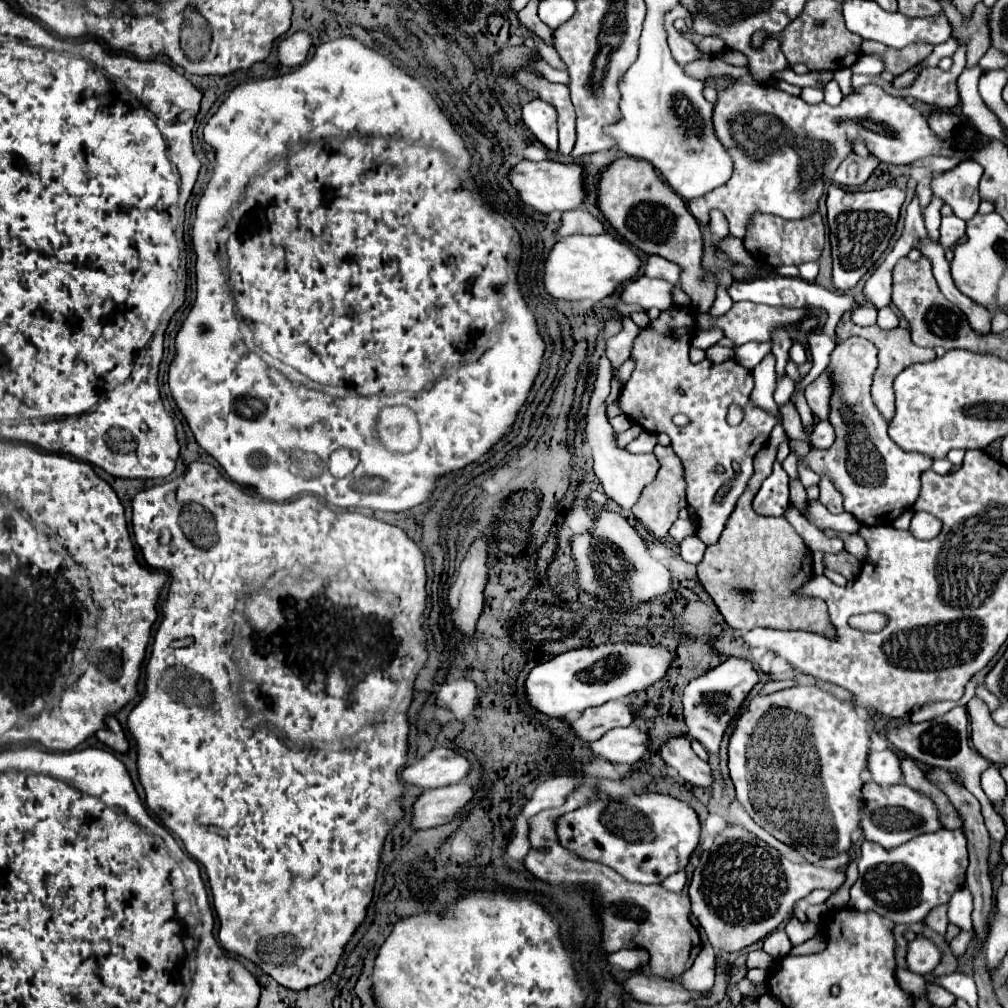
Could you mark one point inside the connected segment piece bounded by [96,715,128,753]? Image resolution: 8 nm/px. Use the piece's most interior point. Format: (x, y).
(113, 736)

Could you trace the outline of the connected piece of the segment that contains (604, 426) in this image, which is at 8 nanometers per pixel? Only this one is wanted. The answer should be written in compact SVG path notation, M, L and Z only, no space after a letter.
M601 357L598 368L596 370L596 379L594 381L594 393L590 398L590 411L588 411L588 427L586 427L586 435L588 435L588 443L592 449L594 459L594 473L600 479L604 493L616 501L620 507L630 509L638 499L642 489L654 481L656 471L658 471L658 461L654 453L648 455L632 455L626 449L620 449L616 445L616 433L608 421L606 415L606 398L611 392L612 367L608 357Z

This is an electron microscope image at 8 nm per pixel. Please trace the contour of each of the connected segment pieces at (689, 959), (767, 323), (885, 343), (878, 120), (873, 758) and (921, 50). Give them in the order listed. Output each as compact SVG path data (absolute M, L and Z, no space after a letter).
M586 775L586 783L576 789L562 807L540 811L536 817L530 817L530 853L524 859L526 869L546 883L556 885L590 885L594 889L594 905L602 917L602 943L600 947L608 953L620 949L648 949L652 957L652 975L664 979L676 979L684 971L688 971L702 949L700 933L690 923L690 897L686 893L674 893L656 885L642 885L626 881L620 873L610 869L608 865L588 861L578 857L576 853L560 847L556 835L556 821L582 805L588 805L596 795L596 787L592 777Z
M740 301L740 303L734 303L732 309L720 317L712 317L710 313L694 313L694 323L696 323L696 329L718 327L722 329L724 337L728 337L736 345L742 345L748 341L760 341L760 343L768 341L772 327L784 327L790 323L798 323L804 317L806 317L806 309L778 309L778 307L768 307L768 305L756 305L750 301Z
M849 320L840 321L838 327L836 327L836 335L839 339L845 340L854 335L860 335L860 337L866 337L870 339L876 347L878 347L878 359L880 359L880 365L876 369L876 375L874 375L874 383L872 383L872 401L876 405L876 409L880 411L880 415L886 419L886 421L892 421L894 417L894 391L890 391L890 385L894 383L896 375L900 371L904 371L906 367L914 365L914 363L928 363L936 357L936 353L932 349L924 349L924 347L918 347L912 343L910 339L910 333L902 327L896 327L896 329L880 329L878 325L872 325L872 327L856 327L856 324L850 324Z
M734 81L726 87L726 91L720 95L714 107L714 127L716 135L720 135L720 141L724 141L724 147L728 147L728 153L736 163L736 173L728 183L724 183L724 187L718 187L704 199L692 199L692 203L688 203L688 209L698 219L700 225L708 225L710 211L720 209L730 223L730 233L740 239L744 237L748 217L752 217L756 211L772 213L784 219L802 219L814 213L818 209L818 199L822 195L824 181L832 179L832 173L840 165L840 159L844 159L844 155L852 151L854 141L862 141L872 155L876 155L884 163L894 163L894 165L908 165L928 155L970 159L974 151L988 145L988 139L982 135L976 137L976 143L958 141L958 147L956 139L940 139L928 127L926 117L916 107L906 103L906 99L888 95L876 85L860 87L856 89L856 95L842 99L838 107L830 107L826 103L808 105L800 97L792 97L774 87L756 87L746 83L742 85L740 81Z
M892 749L874 751L870 753L868 771L872 773L872 779L880 785L892 785L900 783L902 771L900 771L900 759Z
M864 43L862 51L868 53L880 53L884 57L886 63L886 71L900 75L906 69L910 69L912 65L922 62L933 51L933 46L929 44L910 44L902 49L894 49L880 45L880 43Z

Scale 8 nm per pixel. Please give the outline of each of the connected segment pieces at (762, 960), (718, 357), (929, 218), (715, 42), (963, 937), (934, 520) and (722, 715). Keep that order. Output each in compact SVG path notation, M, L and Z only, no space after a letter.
M752 951L750 955L748 955L748 967L752 969L752 967L762 967L762 969L766 969L770 965L770 955L768 953L764 953L764 951Z
M712 345L708 351L706 351L706 357L712 361L712 363L724 363L728 359L734 359L734 349L730 347L720 347L720 345Z
M932 199L932 203L926 207L924 211L924 225L926 225L926 231L928 231L928 239L938 243L940 239L940 207L944 205L944 201L940 199Z
M704 37L704 39L698 43L698 49L700 49L704 55L708 55L708 57L712 57L720 47L724 47L724 42L720 37Z
M974 929L972 931L962 931L958 937L954 937L952 941L950 941L950 949L952 949L952 953L960 959L960 955L966 951L966 947L968 947L968 943L972 941L972 937L974 937Z
M916 513L910 523L910 531L914 537L936 537L940 529L942 521L930 513Z
M730 657L728 661L720 663L700 679L690 681L690 685L684 691L684 721L688 727L688 733L700 741L708 753L718 753L720 741L734 719L734 715L744 705L748 693L754 689L754 685L760 681L758 671L748 659L742 657Z

